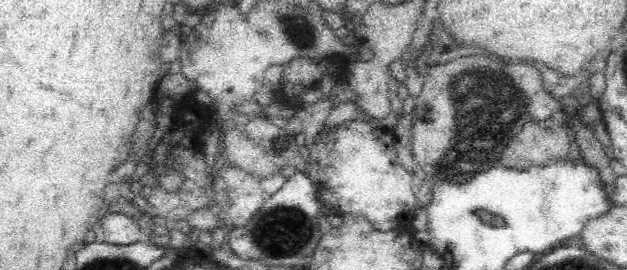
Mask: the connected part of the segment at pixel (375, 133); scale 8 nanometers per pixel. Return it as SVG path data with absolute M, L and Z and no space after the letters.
M348 120L338 127L322 125L322 129L316 134L315 142L309 147L310 162L318 162L320 167L324 167L324 179L320 184L322 189L320 200L323 206L336 209L342 215L349 212L362 213L372 227L380 232L391 231L398 223L410 221L414 217L412 212L416 207L416 197L412 190L412 175L397 162L394 147L386 145L384 137L392 137L392 135L390 133L386 135L378 126L368 121Z

